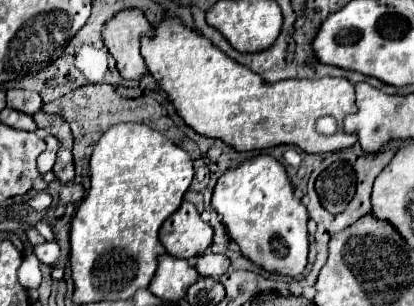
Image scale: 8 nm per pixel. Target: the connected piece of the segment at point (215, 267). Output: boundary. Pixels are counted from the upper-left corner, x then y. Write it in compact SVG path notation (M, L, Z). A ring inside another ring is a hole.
M210 251L202 253L196 261L196 271L202 275L202 277L214 277L218 279L220 275L224 275L230 267L230 259L226 255L214 255Z

